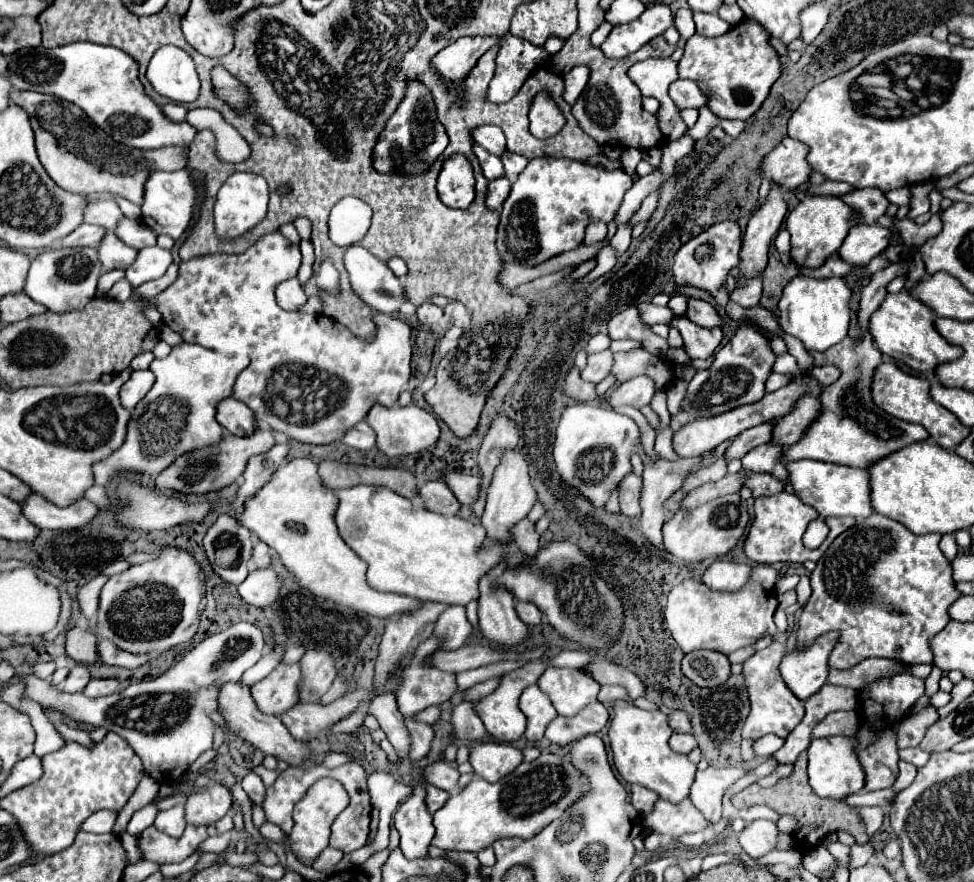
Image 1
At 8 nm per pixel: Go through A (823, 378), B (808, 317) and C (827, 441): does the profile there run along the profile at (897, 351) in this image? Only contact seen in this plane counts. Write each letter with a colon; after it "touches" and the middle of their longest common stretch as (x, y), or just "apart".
A: apart
B: apart
C: touches (874, 344)

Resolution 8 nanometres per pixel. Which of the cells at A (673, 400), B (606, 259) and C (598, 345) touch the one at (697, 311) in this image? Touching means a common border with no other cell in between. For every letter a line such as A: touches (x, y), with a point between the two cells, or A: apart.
A: apart
B: apart
C: apart

